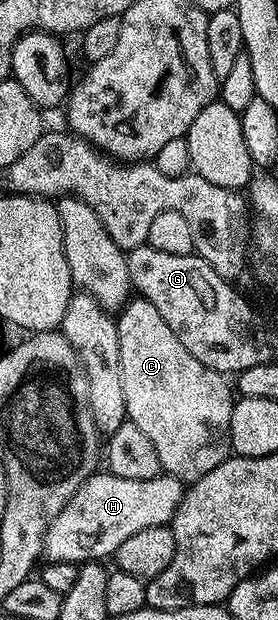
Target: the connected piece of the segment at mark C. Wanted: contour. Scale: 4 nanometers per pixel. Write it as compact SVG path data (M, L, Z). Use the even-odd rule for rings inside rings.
M129 298L120 314L118 354L127 422L146 433L167 474L181 481L201 479L229 458L233 388L221 372L190 354L150 301Z

